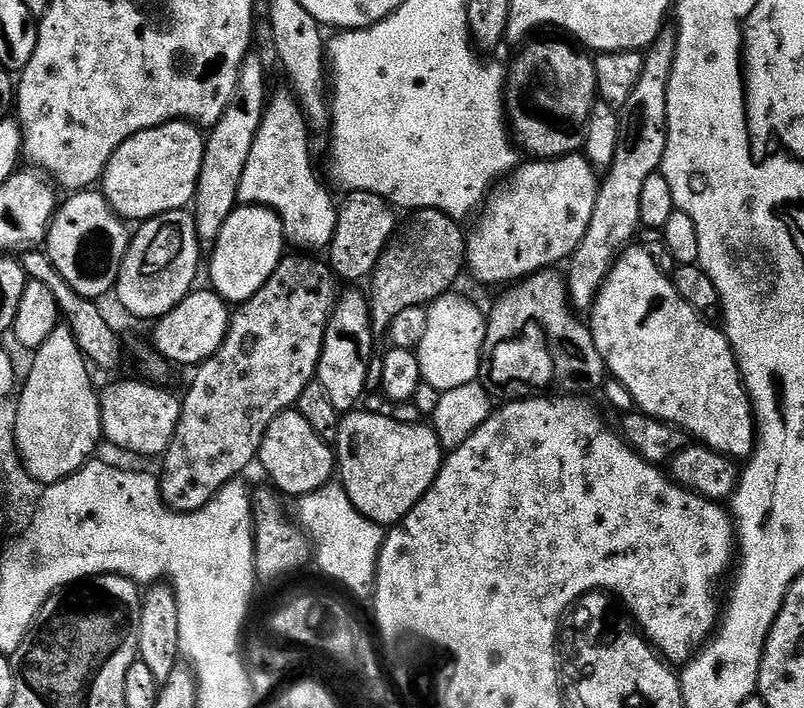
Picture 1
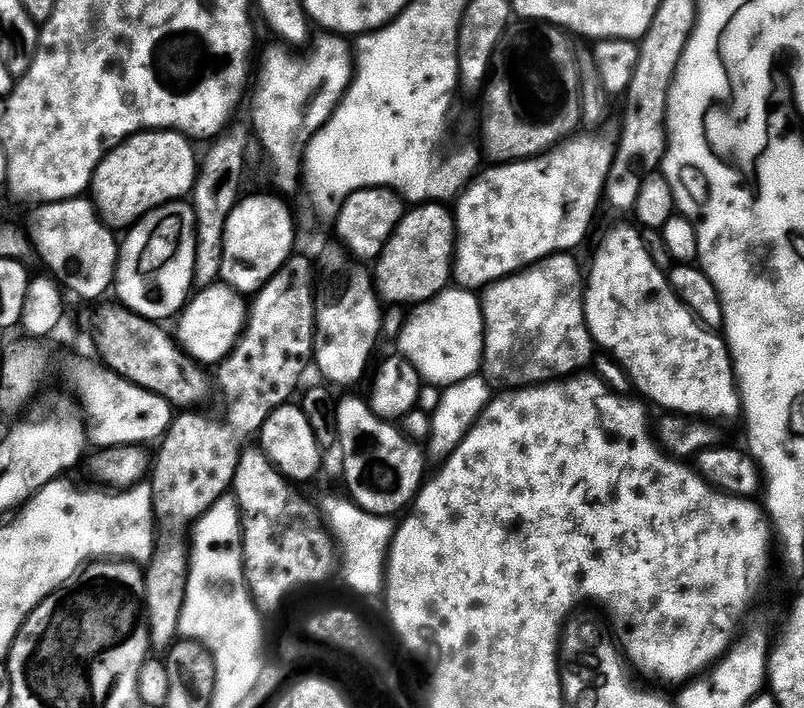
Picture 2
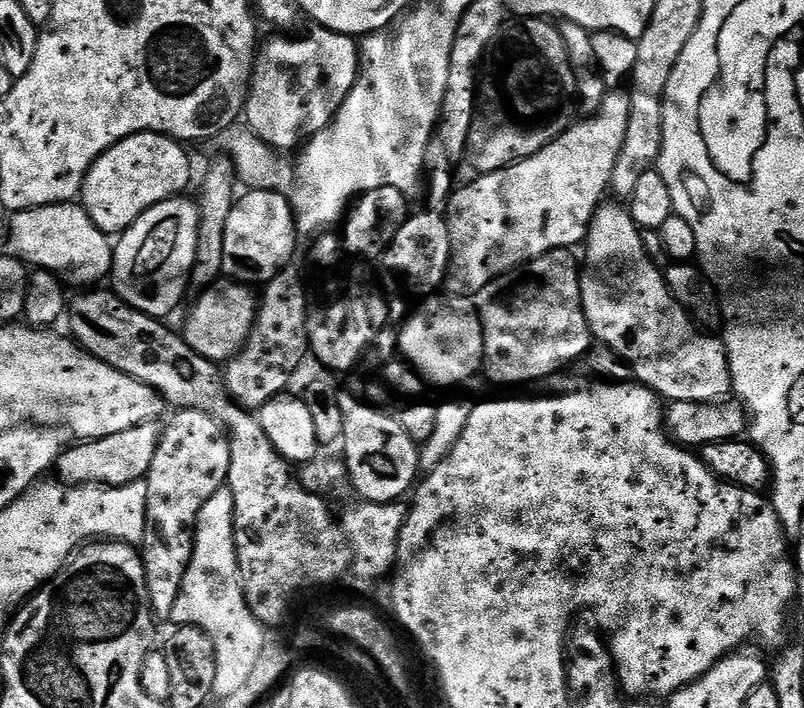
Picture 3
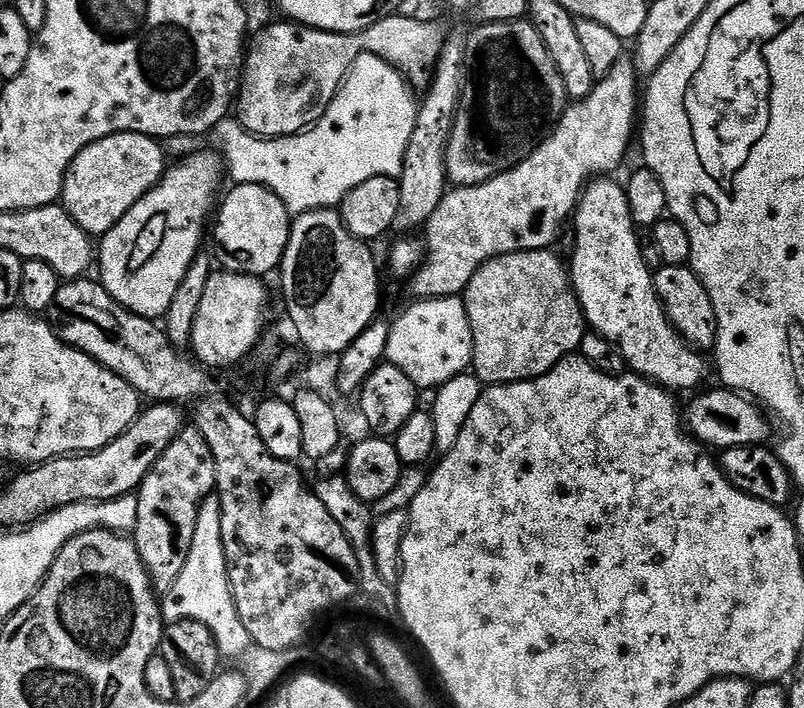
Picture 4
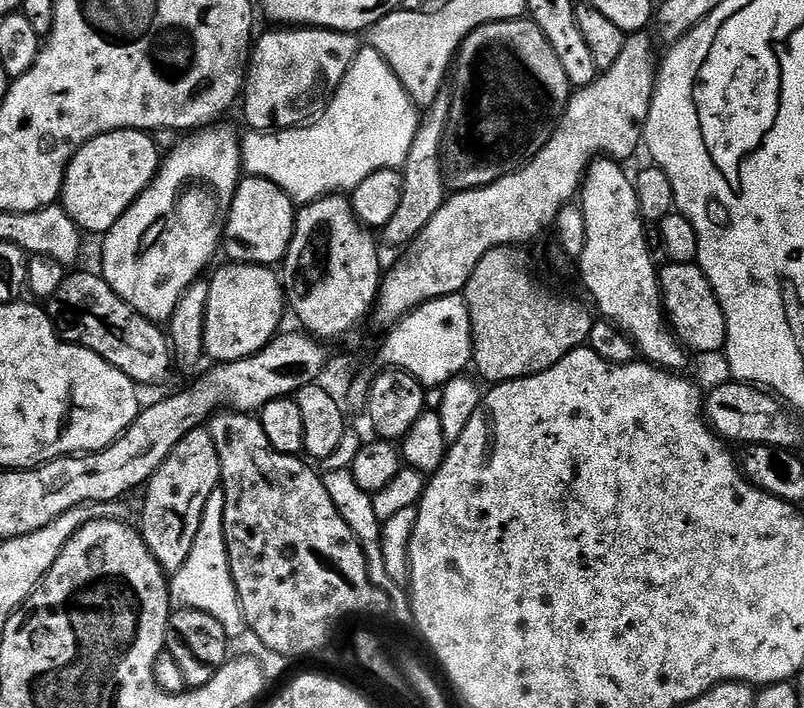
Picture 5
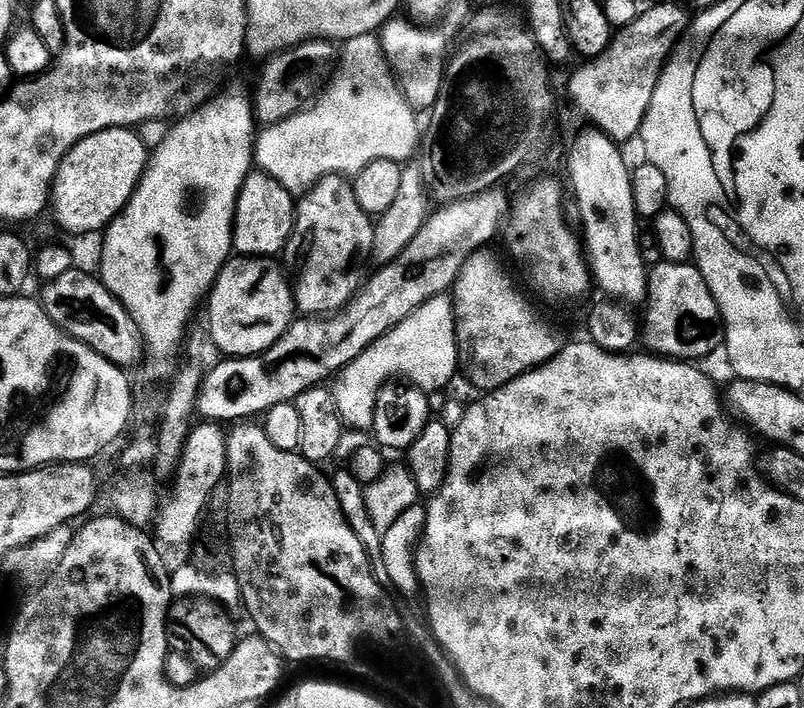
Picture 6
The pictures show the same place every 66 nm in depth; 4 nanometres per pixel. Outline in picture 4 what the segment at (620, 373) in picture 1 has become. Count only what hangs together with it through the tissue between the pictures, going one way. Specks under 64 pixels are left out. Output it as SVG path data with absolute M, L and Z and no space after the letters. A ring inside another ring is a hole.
M600 178L594 183L591 183L583 198L578 205L578 211L574 216L574 224L576 220L576 253L573 254L572 260L570 256L570 271L572 273L572 284L576 287L576 296L580 299L580 305L584 307L584 318L589 325L592 324L597 333L603 336L608 341L609 345L620 347L620 352L626 359L632 363L631 371L637 376L643 376L646 380L651 380L665 389L673 390L672 388L696 388L699 389L700 383L704 380L704 360L699 356L697 349L691 343L686 342L685 337L681 335L675 324L672 323L662 301L660 293L656 291L656 282L654 279L653 269L648 269L648 264L644 261L644 252L640 249L640 240L636 237L638 225L632 219L632 211L630 210L630 202L628 194L623 183L615 184L612 178Z

